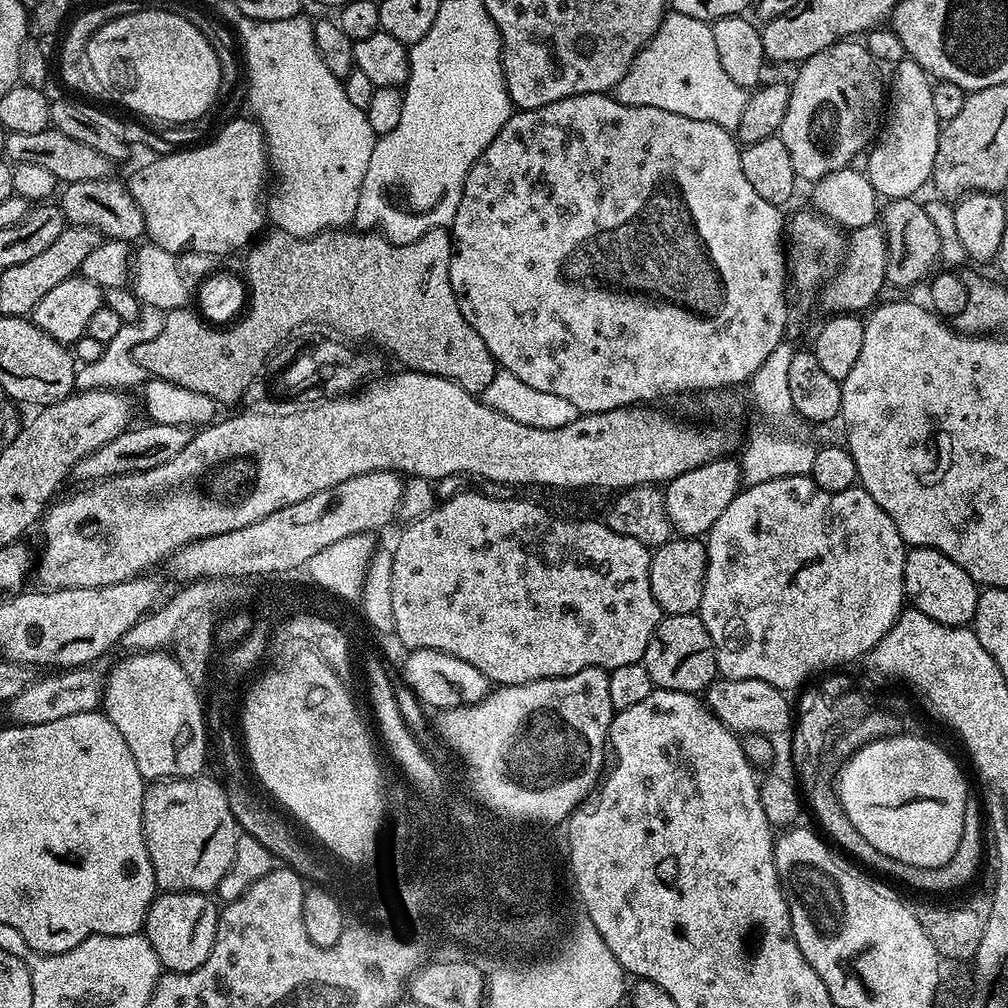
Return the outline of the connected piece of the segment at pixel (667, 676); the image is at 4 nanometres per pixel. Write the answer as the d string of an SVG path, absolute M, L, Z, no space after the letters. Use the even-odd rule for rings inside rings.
M696 614L665 615L650 638L650 646L646 646L642 662L646 666L646 674L650 674L653 685L666 690L700 694L708 689L718 676L714 642L703 621Z

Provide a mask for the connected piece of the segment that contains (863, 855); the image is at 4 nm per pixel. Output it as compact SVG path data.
M828 786L824 792L820 792L820 796L816 796L816 804L813 804L809 811L812 816L816 816L818 826L824 832L828 828L832 828L829 835L831 843L840 849L845 855L848 855L853 861L866 864L868 867L882 872L884 875L894 878L902 882L906 886L910 886L922 892L952 892L956 888L964 887L976 874L980 860L982 858L982 834L984 835L984 816L982 813L981 801L976 797L970 796L967 800L966 811L963 814L962 835L958 842L958 847L954 852L954 857L950 862L944 863L940 867L916 867L910 866L909 863L898 861L896 858L890 858L889 855L882 854L880 850L875 849L866 838L855 829L854 824L836 824L836 812L832 812L832 804L836 799L833 789Z

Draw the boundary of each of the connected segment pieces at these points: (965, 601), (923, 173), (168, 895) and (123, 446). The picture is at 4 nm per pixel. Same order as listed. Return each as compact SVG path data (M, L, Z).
M912 548L902 560L902 592L907 603L917 608L926 618L945 624L948 628L971 625L976 617L976 607L981 589L975 580L946 554L933 548Z
M906 58L894 65L891 72L890 107L886 112L886 123L867 153L866 175L877 197L906 200L915 197L916 191L931 181L942 122L938 114L934 114L933 81L918 62Z
M160 892L148 908L142 932L147 936L150 946L154 946L161 965L167 971L198 970L198 966L210 958L217 915L218 904L211 895L203 892Z
M144 422L141 428L129 427L127 432L118 434L106 446L100 446L86 458L82 458L72 467L71 475L80 479L80 482L91 482L94 480L105 480L111 476L121 476L131 472L142 470L154 470L154 466L162 466L170 462L170 458L182 454L186 446L191 442L194 432L191 427L183 428L177 424L154 424Z

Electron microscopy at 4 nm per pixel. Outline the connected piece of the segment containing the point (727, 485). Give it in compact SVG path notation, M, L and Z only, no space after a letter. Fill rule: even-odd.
M721 458L710 462L703 468L686 470L686 474L678 474L678 478L667 481L663 489L664 501L672 527L681 537L700 538L707 534L714 522L733 502L742 489L742 468L729 458Z

